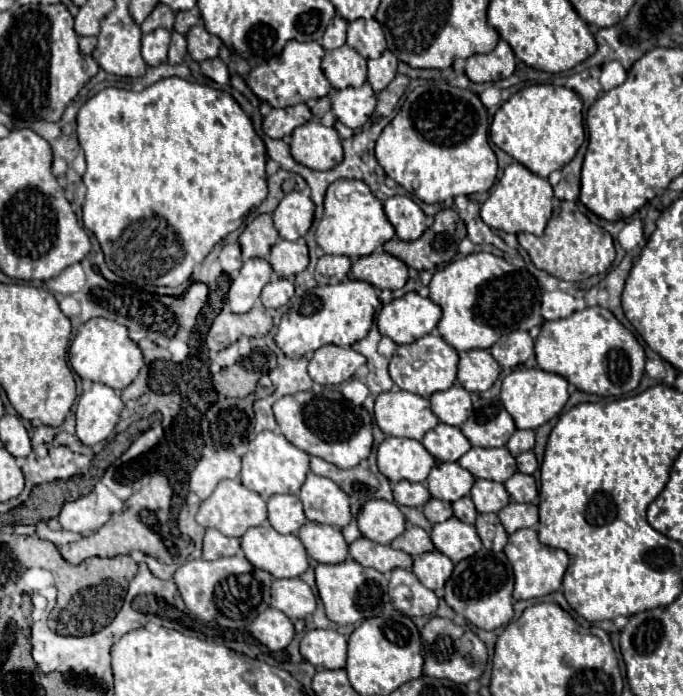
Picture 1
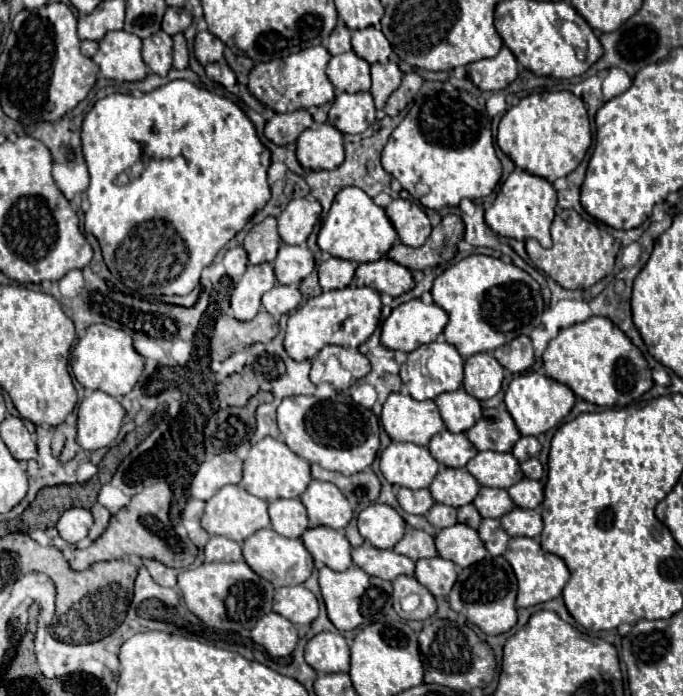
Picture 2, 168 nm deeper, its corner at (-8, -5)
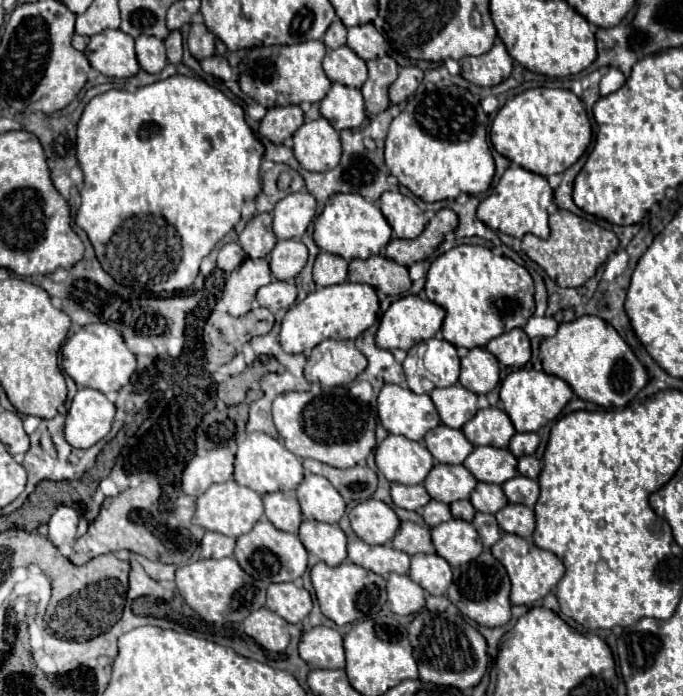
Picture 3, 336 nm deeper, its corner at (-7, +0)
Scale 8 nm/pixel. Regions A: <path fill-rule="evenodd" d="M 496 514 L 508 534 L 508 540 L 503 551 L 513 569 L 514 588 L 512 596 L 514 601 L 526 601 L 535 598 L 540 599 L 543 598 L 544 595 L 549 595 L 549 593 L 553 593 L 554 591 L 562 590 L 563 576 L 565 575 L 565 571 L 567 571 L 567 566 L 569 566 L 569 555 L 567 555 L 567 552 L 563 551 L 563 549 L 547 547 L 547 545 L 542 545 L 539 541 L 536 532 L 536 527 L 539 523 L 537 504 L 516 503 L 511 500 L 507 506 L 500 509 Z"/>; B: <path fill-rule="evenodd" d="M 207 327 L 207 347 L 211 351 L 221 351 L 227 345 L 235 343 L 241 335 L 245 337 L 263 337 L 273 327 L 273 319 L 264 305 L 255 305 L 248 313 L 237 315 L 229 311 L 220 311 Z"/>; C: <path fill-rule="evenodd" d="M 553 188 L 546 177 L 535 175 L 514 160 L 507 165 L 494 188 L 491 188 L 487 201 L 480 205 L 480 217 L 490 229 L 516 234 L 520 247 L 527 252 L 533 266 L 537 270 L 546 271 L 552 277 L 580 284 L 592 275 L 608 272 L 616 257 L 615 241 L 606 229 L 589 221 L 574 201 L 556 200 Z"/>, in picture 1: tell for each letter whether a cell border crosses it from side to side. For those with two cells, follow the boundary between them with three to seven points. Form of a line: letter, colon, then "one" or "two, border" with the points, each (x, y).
A: two, border (535, 528), (518, 528), (508, 534)
B: one
C: two, border (555, 199), (550, 217), (539, 236), (526, 231), (520, 231), (516, 234)

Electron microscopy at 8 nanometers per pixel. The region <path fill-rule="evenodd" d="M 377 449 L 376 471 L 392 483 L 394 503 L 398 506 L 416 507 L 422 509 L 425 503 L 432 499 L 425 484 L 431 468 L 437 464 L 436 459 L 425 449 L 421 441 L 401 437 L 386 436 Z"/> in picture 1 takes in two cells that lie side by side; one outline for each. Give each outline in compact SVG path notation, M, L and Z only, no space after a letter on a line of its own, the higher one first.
M386 436L378 447L376 471L392 484L402 480L425 483L431 468L437 464L423 443L416 439Z
M398 481L392 484L392 495L394 503L398 506L416 507L422 509L425 503L432 499L424 482L411 483L409 481Z

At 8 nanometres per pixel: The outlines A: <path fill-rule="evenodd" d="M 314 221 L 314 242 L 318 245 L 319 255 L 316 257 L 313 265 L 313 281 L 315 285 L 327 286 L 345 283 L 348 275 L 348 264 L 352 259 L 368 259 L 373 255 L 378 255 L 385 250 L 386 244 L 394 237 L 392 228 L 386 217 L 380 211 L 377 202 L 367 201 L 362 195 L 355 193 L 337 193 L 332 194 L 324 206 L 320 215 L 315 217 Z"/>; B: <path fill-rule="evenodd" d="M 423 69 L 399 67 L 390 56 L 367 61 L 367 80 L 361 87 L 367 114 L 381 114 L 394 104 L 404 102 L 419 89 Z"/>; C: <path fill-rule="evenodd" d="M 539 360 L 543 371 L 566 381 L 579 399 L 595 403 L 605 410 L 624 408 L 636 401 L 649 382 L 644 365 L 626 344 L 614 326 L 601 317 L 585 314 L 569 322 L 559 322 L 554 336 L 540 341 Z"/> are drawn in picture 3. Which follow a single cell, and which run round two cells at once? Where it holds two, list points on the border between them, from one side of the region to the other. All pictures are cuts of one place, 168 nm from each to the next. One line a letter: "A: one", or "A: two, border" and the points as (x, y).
A: two, border (321, 250), (338, 254), (348, 262)
B: two, border (400, 67), (397, 77), (388, 88), (388, 97), (392, 104)
C: one

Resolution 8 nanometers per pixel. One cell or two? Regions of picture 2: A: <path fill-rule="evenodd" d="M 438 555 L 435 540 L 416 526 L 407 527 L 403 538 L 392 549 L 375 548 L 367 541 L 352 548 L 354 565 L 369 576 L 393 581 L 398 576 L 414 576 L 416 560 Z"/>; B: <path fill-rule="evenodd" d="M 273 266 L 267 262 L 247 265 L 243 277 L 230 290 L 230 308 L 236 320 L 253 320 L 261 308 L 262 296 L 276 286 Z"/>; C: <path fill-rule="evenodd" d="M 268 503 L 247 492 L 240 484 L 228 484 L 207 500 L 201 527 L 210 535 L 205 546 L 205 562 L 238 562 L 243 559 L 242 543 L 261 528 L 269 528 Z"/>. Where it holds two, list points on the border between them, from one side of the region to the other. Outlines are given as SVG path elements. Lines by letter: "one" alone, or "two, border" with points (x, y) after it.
A: two, border (391, 549), (403, 555), (415, 561)
B: one
C: two, border (210, 535), (224, 535), (241, 545)

